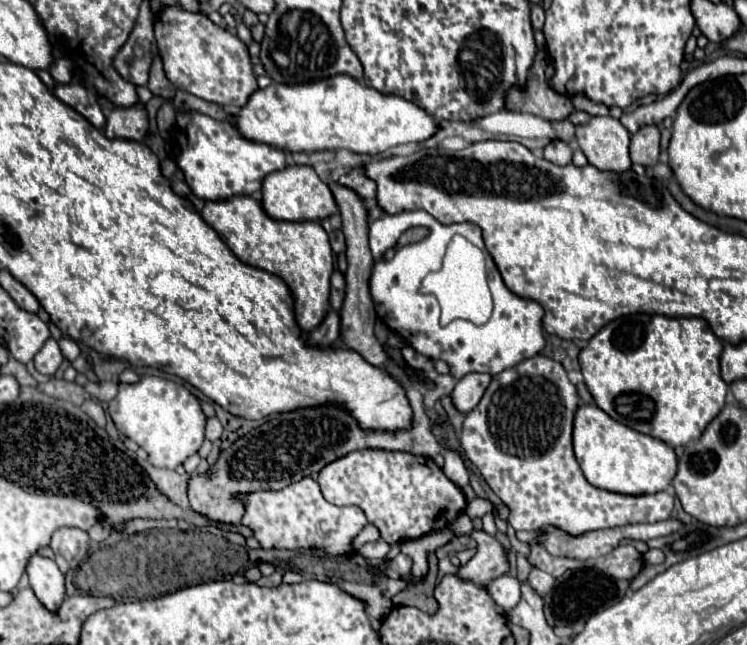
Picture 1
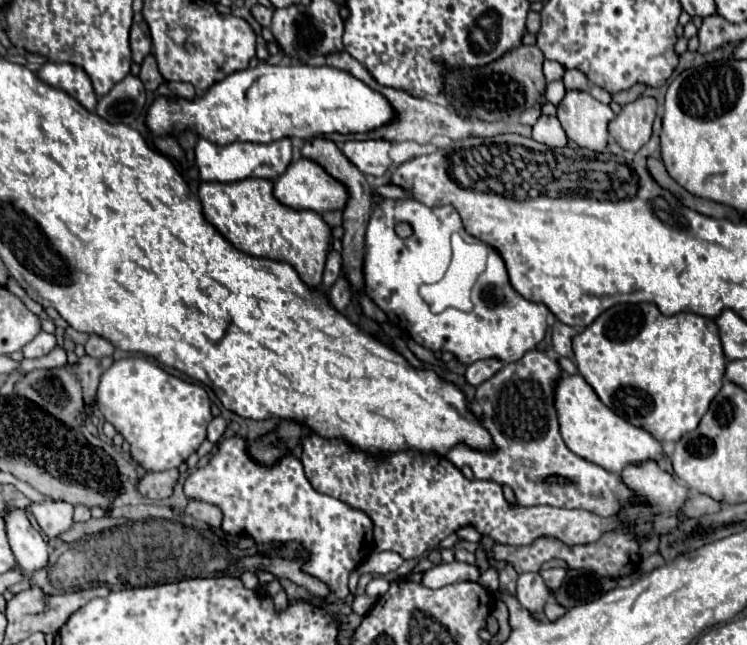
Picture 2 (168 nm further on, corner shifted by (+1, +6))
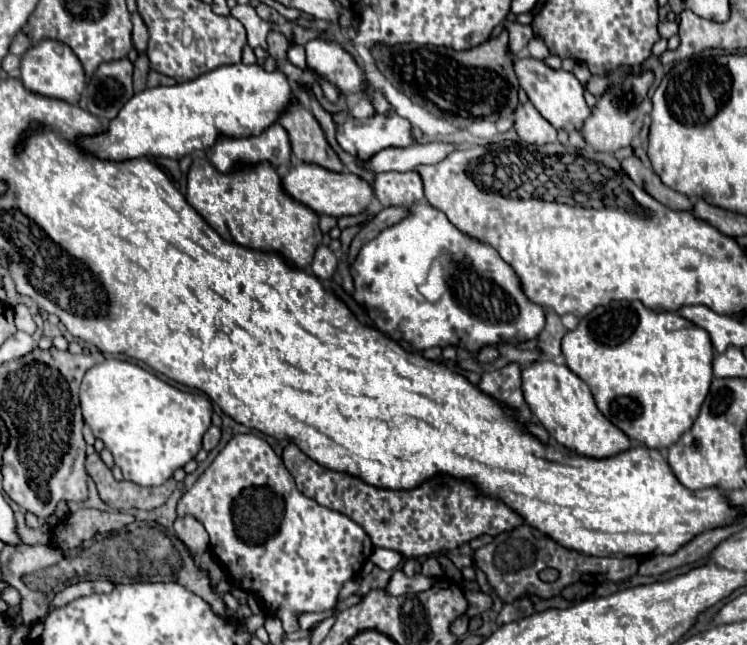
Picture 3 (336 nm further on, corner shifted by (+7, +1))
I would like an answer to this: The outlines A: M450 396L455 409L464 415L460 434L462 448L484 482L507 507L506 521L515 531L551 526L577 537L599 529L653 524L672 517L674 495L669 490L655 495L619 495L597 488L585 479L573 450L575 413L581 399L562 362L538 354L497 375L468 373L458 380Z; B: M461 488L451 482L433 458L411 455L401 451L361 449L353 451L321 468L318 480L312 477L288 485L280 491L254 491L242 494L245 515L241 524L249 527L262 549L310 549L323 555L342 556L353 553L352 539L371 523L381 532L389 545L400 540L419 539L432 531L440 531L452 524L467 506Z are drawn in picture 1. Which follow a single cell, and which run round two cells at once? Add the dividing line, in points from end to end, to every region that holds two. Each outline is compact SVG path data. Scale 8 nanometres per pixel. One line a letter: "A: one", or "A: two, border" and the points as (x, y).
A: two, border (492, 376), (476, 405), (464, 415)
B: two, border (318, 480), (321, 493), (330, 502), (338, 505), (353, 504), (358, 506), (368, 522)

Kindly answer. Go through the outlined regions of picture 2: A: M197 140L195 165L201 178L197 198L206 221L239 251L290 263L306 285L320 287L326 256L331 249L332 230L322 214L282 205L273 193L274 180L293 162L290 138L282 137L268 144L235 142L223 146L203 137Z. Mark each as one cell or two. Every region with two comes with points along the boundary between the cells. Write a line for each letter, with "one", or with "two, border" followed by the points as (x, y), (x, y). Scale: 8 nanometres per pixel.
A: two, border (273, 181), (267, 178), (251, 176), (231, 182), (219, 182), (217, 180), (201, 182)

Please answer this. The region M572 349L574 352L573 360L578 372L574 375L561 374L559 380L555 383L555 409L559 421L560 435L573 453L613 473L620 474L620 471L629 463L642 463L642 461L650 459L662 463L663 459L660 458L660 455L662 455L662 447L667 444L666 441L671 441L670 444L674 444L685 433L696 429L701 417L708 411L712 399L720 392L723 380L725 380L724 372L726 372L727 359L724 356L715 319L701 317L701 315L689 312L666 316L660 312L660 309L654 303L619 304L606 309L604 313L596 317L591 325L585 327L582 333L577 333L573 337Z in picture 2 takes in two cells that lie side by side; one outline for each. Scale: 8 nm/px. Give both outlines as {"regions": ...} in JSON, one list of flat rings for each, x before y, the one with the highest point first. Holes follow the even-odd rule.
{"regions":[[[654,303,619,304,606,309,582,333,573,337,572,349,578,374,592,386,600,401,664,444,666,441,674,444,685,433,696,429,725,380,727,359,715,319,689,312,666,316]],[[578,372,574,375,561,374,556,381,555,409,560,435,566,446,579,457,600,465,606,471,620,474,629,463,642,463,650,459,659,463,663,461,660,455,664,443,658,442,648,431,631,425,613,413,612,409,608,409]]]}

